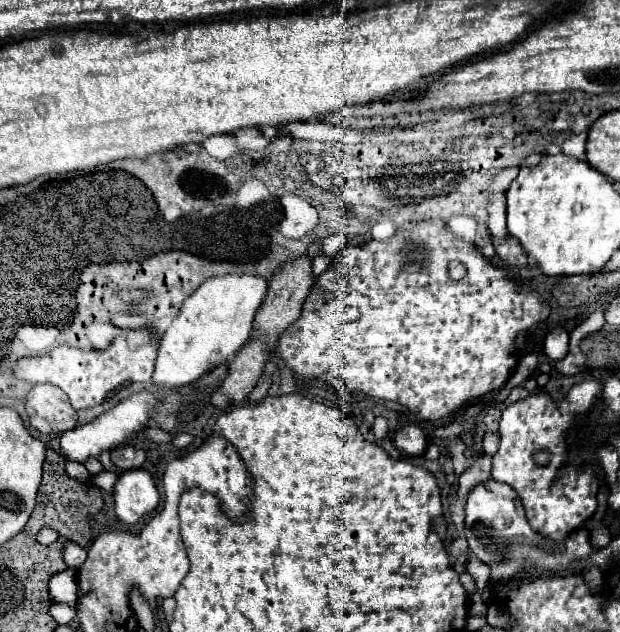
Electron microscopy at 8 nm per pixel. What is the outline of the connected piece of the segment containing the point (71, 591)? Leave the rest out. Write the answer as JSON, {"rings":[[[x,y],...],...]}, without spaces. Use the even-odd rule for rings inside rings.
{"rings":[[[64,570],[54,574],[54,578],[50,578],[48,592],[56,604],[76,606],[76,570]]]}

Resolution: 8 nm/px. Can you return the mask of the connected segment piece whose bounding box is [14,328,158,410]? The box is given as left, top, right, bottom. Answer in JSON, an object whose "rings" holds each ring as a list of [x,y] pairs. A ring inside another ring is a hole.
{"rings":[[[148,328],[122,330],[122,334],[116,336],[112,346],[108,346],[106,350],[84,352],[70,346],[58,346],[46,356],[22,358],[14,368],[14,374],[32,384],[48,382],[62,388],[76,410],[92,408],[102,404],[106,394],[116,390],[122,382],[150,382],[156,350],[158,350],[158,338]]]}

